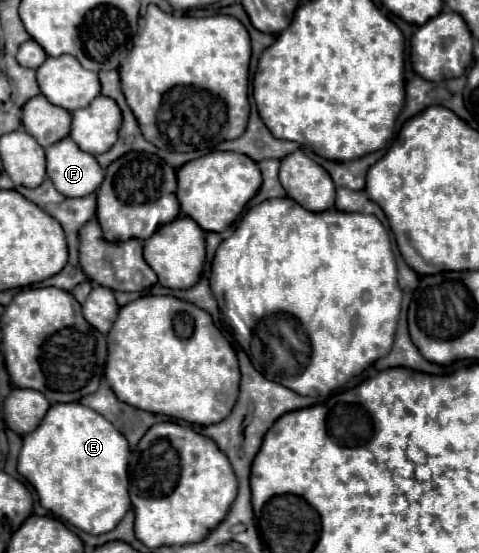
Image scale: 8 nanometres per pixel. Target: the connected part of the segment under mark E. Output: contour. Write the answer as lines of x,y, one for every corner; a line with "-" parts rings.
71,402
71,404
53,404
47,410
43,422
31,434
23,436
23,448
19,452
17,470
37,490
43,508
47,508
57,518
69,522
71,526
87,534
105,534
119,524
119,520
131,506
127,492
129,486
127,464
129,464
129,444
123,438
123,434
89,406

